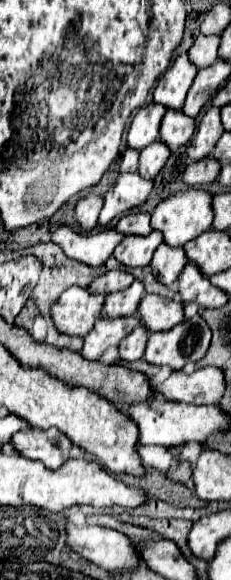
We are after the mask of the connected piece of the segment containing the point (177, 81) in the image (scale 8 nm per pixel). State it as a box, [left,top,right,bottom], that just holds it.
[153,54,197,110]

